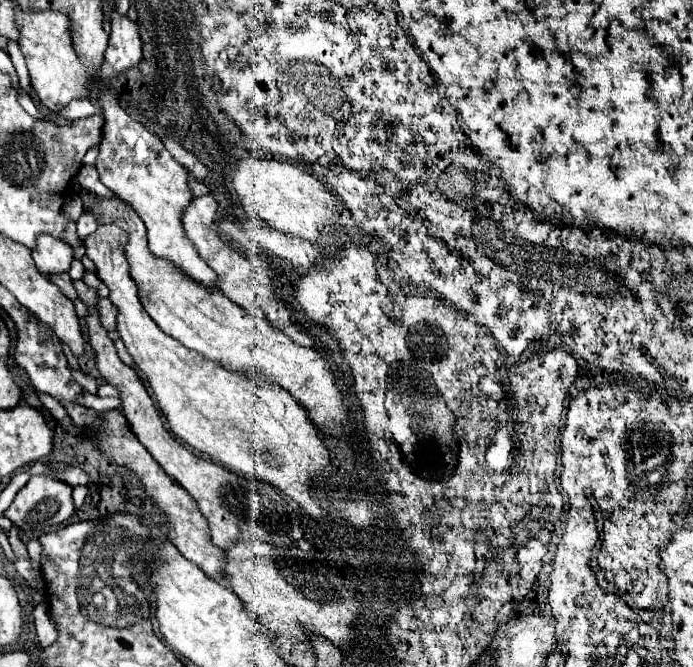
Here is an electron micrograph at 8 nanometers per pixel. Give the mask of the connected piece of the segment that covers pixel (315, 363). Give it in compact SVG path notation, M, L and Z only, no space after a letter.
M97 196L97 202L93 206L85 206L85 210L97 218L99 226L115 224L127 232L129 240L125 244L125 258L129 262L129 274L139 288L139 298L147 314L163 332L179 340L183 346L227 364L231 370L261 372L271 382L287 388L287 392L307 408L309 418L323 434L337 438L343 436L341 422L347 418L347 410L343 408L339 388L335 386L335 376L317 350L303 348L285 334L279 334L261 310L239 310L239 306L235 306L229 298L223 298L219 290L195 282L173 262L153 256L147 248L147 234L141 218L123 200Z

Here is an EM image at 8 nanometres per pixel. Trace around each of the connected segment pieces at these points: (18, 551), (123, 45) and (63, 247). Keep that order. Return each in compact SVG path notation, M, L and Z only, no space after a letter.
M13 524L11 530L8 533L8 541L11 545L11 548L17 558L29 558L29 554L24 544L19 536L19 528Z
M113 14L111 24L113 32L109 36L107 62L119 74L135 68L143 60L141 38L139 38L139 28L133 22L129 22L125 16Z
M49 234L37 236L37 246L31 252L33 262L41 274L61 274L67 272L73 260L73 250L67 242L53 238Z

